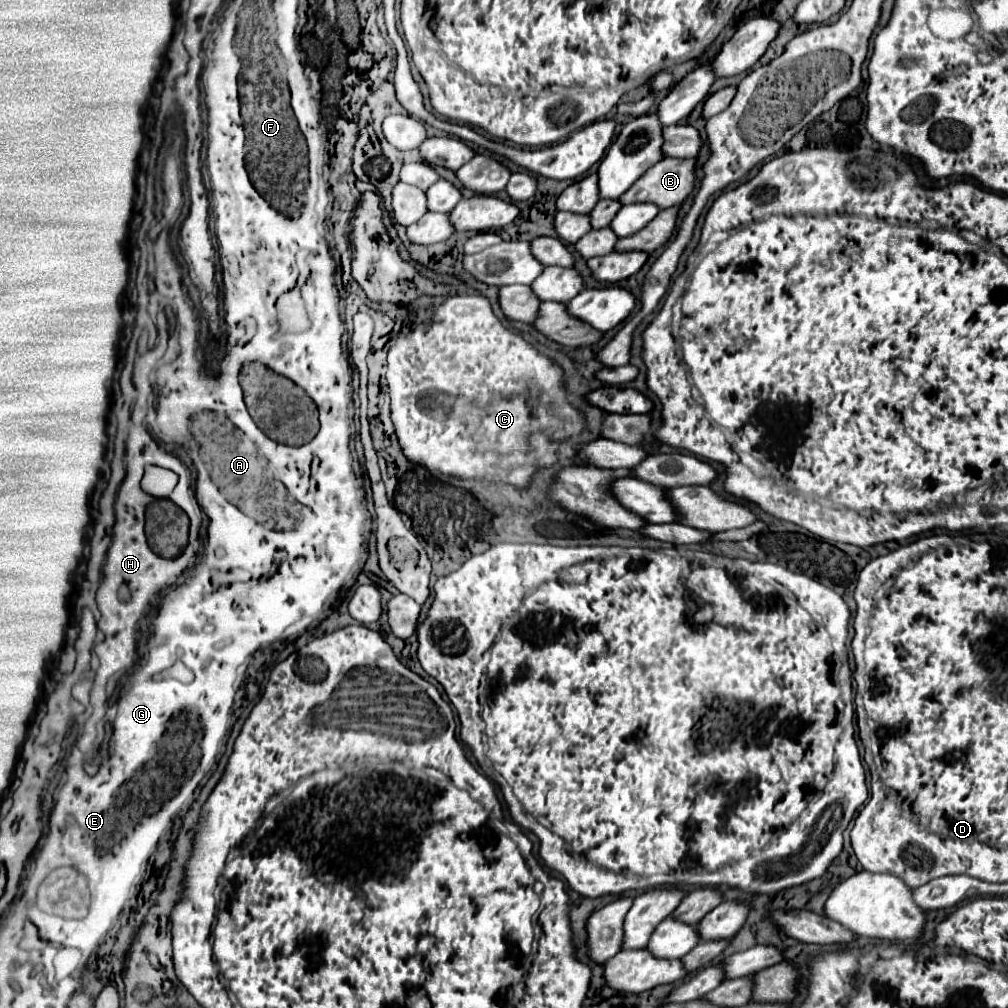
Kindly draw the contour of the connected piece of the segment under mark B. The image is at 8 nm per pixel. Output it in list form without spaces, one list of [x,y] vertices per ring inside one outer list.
[[[664,158],[660,160],[656,166],[652,166],[652,170],[648,170],[648,174],[640,176],[640,182],[634,182],[624,196],[618,198],[620,204],[636,204],[636,202],[652,202],[656,206],[660,206],[660,210],[672,208],[676,204],[680,204],[694,188],[694,158]]]

